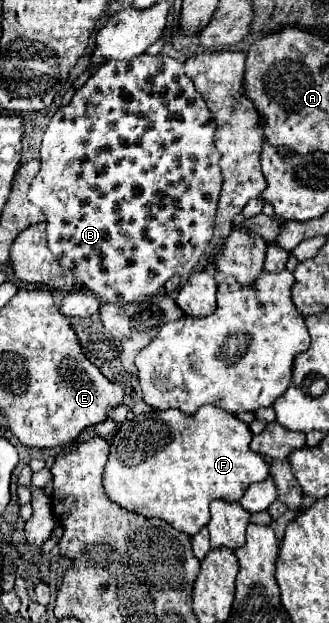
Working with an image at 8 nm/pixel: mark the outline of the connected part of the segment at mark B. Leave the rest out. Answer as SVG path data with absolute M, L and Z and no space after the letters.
M144 54L144 56L138 56L136 60L128 60L128 62L102 64L86 80L86 84L80 90L76 90L70 104L58 108L58 112L52 116L50 126L44 132L42 146L40 146L40 164L42 166L28 190L28 200L32 204L36 204L46 216L46 240L48 240L48 248L56 256L56 260L64 268L72 270L84 288L88 288L100 300L112 302L116 306L124 306L124 304L142 300L146 296L152 296L174 274L180 274L180 276L192 274L194 268L206 256L206 248L208 248L208 242L210 242L212 230L214 230L216 204L218 204L218 196L222 190L222 174L220 174L220 166L218 166L220 152L212 144L214 132L216 132L216 124L214 124L212 112L208 112L200 92L196 92L192 80L184 74L184 68L180 62L176 62L168 56Z

